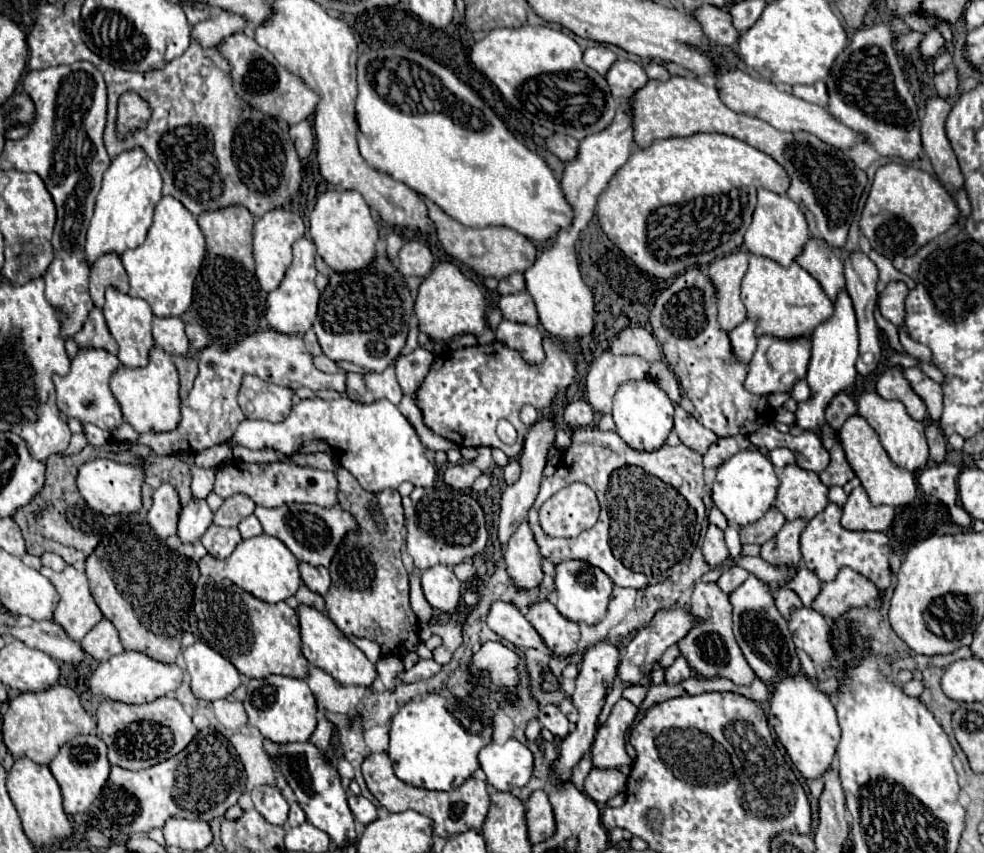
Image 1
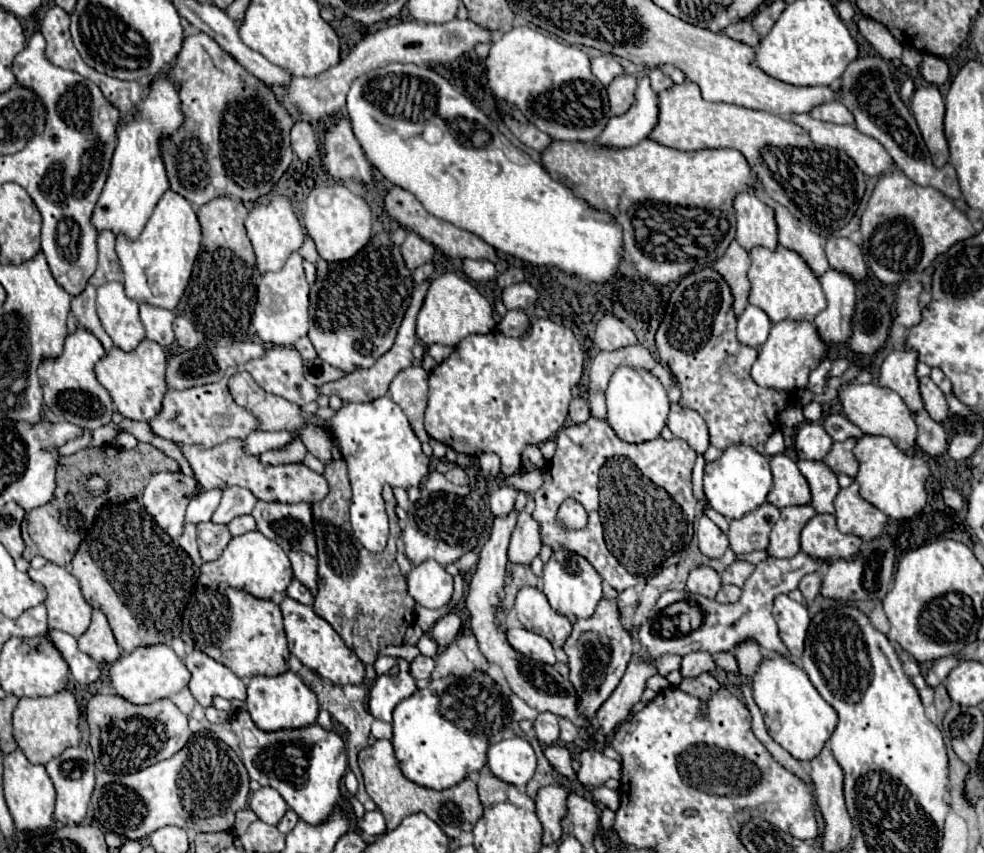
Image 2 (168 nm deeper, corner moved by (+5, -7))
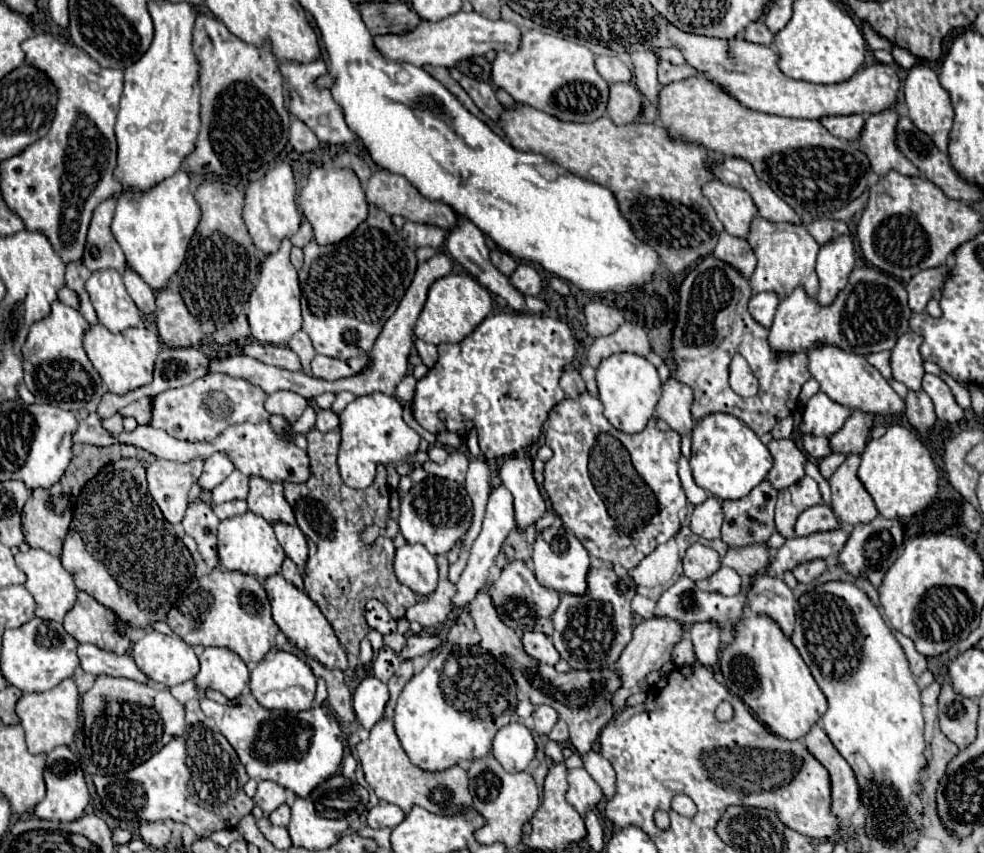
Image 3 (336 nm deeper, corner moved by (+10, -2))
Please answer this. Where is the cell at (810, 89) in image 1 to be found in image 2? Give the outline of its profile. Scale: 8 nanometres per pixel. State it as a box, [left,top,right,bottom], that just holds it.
[810,104,854,124]

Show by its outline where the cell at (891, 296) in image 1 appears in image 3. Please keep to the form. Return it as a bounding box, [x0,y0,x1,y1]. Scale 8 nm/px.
[907,269,945,313]

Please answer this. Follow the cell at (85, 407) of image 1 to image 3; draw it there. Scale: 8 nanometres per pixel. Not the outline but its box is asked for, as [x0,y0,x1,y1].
[23,301,107,413]

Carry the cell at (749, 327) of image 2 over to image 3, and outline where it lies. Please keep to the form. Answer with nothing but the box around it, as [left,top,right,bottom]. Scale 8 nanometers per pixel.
[749,293,779,329]

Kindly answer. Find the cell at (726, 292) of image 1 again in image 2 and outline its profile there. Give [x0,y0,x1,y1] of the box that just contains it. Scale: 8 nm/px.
[714,242,750,316]

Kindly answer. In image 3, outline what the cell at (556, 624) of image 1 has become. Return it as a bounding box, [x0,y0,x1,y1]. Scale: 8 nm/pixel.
[489,561,559,635]

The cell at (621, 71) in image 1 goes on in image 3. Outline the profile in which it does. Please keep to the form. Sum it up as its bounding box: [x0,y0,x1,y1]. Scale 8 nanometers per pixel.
[607,83,641,125]

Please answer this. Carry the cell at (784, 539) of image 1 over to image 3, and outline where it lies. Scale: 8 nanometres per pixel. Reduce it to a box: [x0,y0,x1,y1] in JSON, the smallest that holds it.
[775,477,821,539]

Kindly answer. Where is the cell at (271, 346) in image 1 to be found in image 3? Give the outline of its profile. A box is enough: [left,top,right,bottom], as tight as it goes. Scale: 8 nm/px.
[151,375,269,441]

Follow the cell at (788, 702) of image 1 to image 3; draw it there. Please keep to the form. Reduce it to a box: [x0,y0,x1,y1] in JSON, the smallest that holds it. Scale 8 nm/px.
[719,615,827,741]

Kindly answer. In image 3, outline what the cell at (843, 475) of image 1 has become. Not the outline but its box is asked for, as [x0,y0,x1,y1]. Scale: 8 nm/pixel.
[829,411,873,455]

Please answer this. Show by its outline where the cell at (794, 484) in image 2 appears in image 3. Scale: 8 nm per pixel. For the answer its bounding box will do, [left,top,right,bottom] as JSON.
[767,439,805,491]

